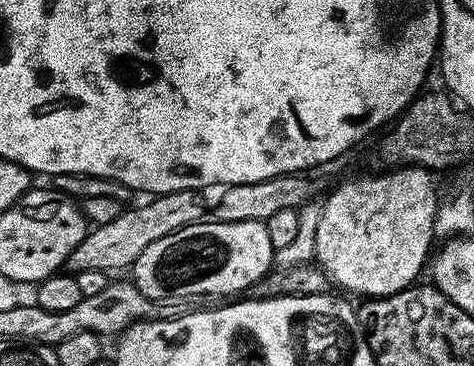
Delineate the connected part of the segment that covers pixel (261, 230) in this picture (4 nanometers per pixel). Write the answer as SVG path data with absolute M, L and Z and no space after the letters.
M262 221L193 223L189 227L181 227L181 231L173 231L173 235L165 235L165 239L157 239L157 243L149 243L149 247L141 251L133 266L133 284L139 288L141 295L154 301L177 301L181 297L231 299L244 294L241 292L250 290L272 272L275 250L269 243L269 231Z

